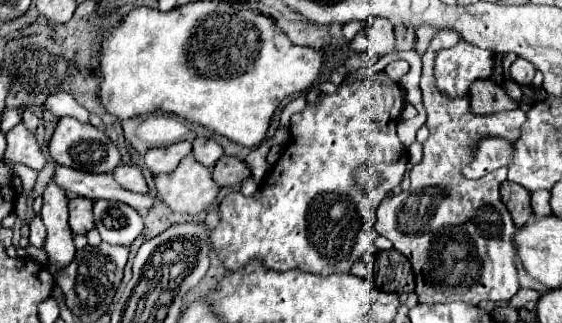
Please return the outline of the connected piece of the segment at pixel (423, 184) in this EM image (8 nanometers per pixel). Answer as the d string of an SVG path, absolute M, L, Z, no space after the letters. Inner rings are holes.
M438 31L430 41L428 49L422 55L422 103L426 109L426 125L430 129L430 137L424 143L424 157L418 165L412 167L408 175L408 187L400 193L386 195L378 209L376 231L394 243L402 255L408 257L412 269L416 273L416 293L422 295L424 291L442 291L444 301L464 301L470 305L478 305L480 301L510 301L512 295L520 289L518 275L516 275L516 251L512 245L512 217L506 205L500 199L500 185L506 181L506 169L498 169L482 179L466 179L462 175L462 167L470 163L474 157L474 147L486 137L502 137L508 141L516 141L520 137L520 127L526 121L526 113L522 109L494 113L494 115L474 115L470 111L470 93L448 99L442 95L434 83L432 67L434 67L434 53L440 47L450 47L450 43L458 43L458 35L454 31Z

